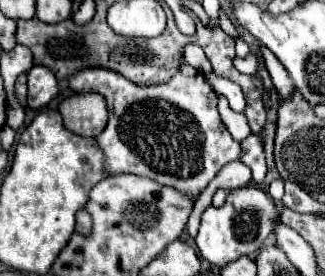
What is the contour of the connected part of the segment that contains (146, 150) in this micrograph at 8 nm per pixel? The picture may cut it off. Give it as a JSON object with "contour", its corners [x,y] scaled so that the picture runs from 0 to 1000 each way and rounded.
{"contour":[[[563,203],[545,268],[502,304],[428,312],[366,261],[292,239],[212,275],[206,312],[231,341],[298,333],[329,370],[335,449],[298,493],[298,522],[317,543],[323,623],[335,638],[385,623],[434,630],[606,725],[662,630],[742,565],[735,514],[711,500],[674,428],[662,326]]]}

